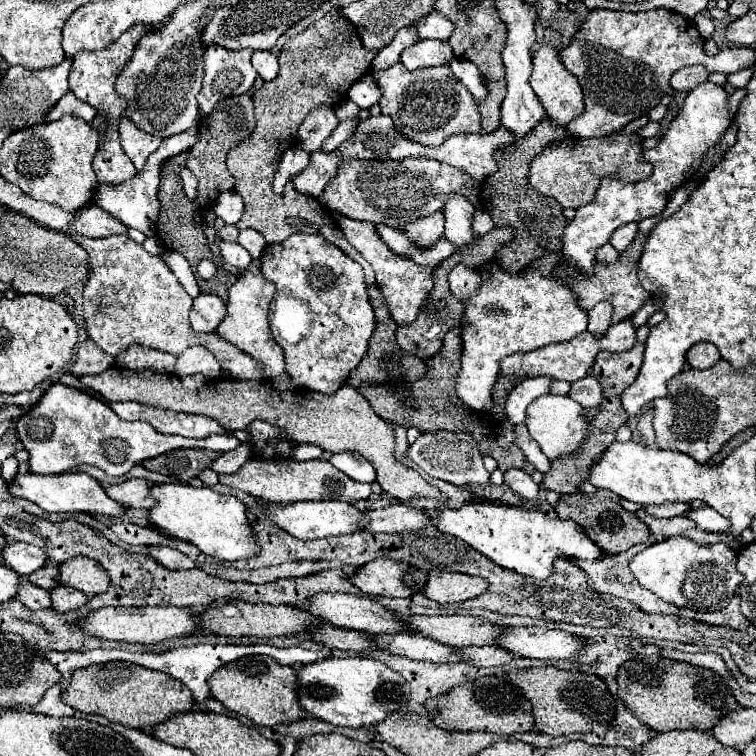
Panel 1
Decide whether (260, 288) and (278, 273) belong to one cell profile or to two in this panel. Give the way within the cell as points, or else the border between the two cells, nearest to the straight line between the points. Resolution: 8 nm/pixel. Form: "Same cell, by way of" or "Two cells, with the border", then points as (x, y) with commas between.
Two cells, with the border (260, 259), (263, 277), (272, 281), (276, 287), (275, 296), (270, 304), (268, 318), (273, 337), (284, 351), (285, 364)

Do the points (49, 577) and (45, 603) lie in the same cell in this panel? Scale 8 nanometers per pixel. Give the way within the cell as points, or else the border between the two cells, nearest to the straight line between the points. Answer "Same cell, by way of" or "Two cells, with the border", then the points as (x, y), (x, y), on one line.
Two cells, with the border (28, 579), (29, 581), (31, 581), (31, 583), (33, 583), (33, 585), (37, 585), (37, 587), (42, 587), (43, 589), (46, 589), (50, 592)

